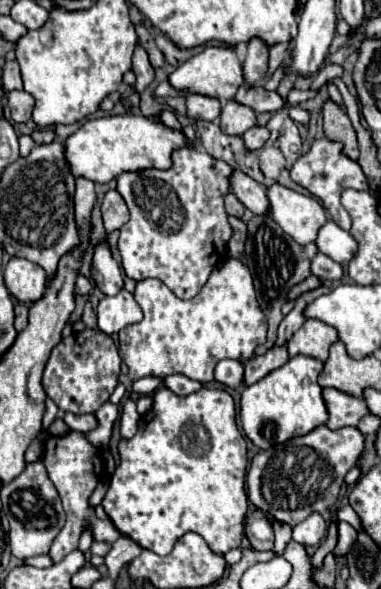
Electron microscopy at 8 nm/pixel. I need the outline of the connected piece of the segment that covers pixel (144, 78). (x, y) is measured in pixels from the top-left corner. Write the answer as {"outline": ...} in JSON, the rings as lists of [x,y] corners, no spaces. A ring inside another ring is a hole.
{"outline":[[[138,42],[136,50],[134,50],[134,58],[132,58],[132,72],[136,74],[136,90],[144,92],[144,88],[154,80],[154,68],[148,60],[146,50],[142,48],[142,44]]]}

